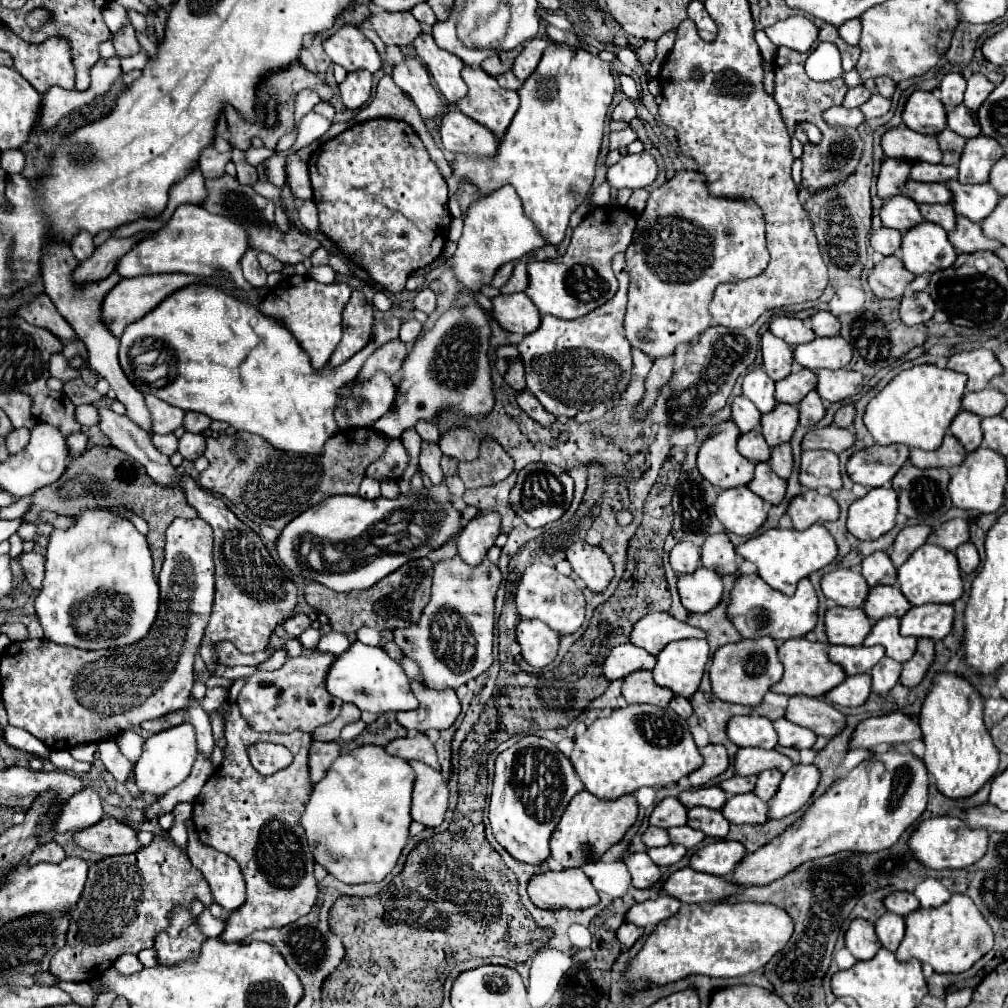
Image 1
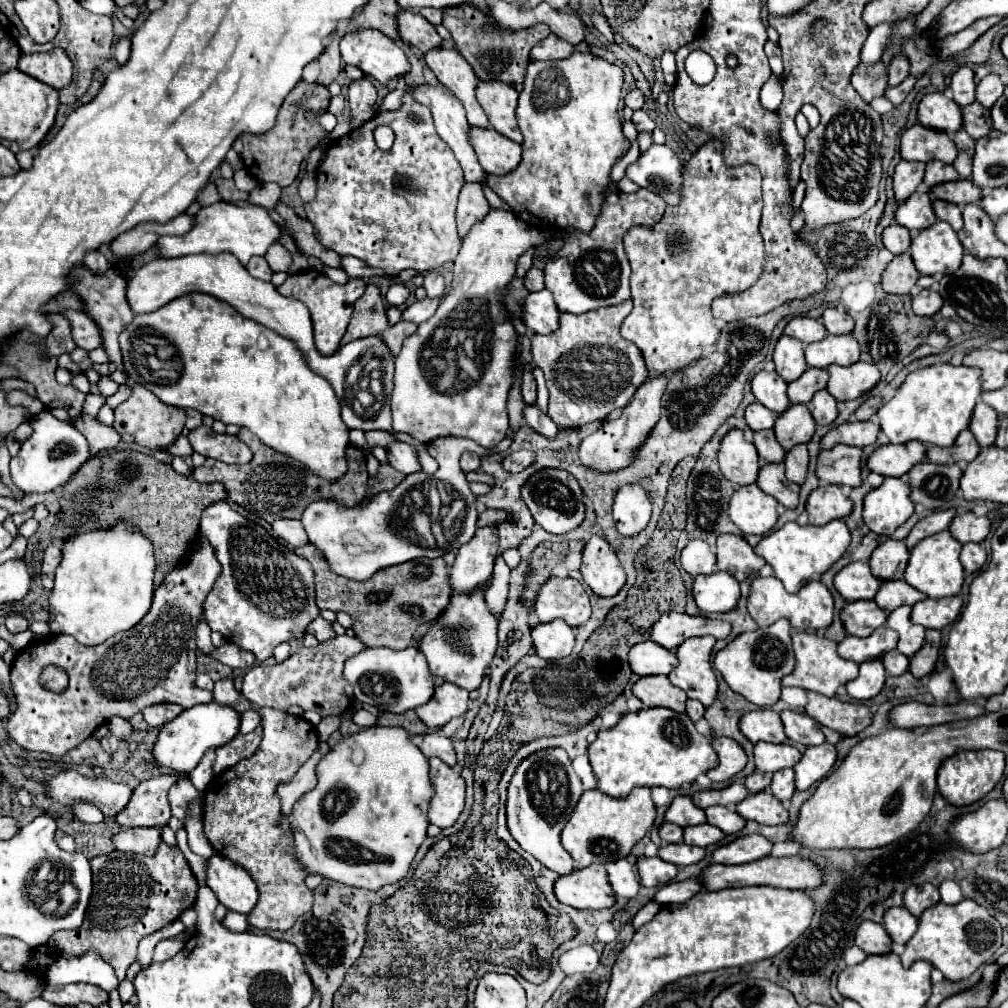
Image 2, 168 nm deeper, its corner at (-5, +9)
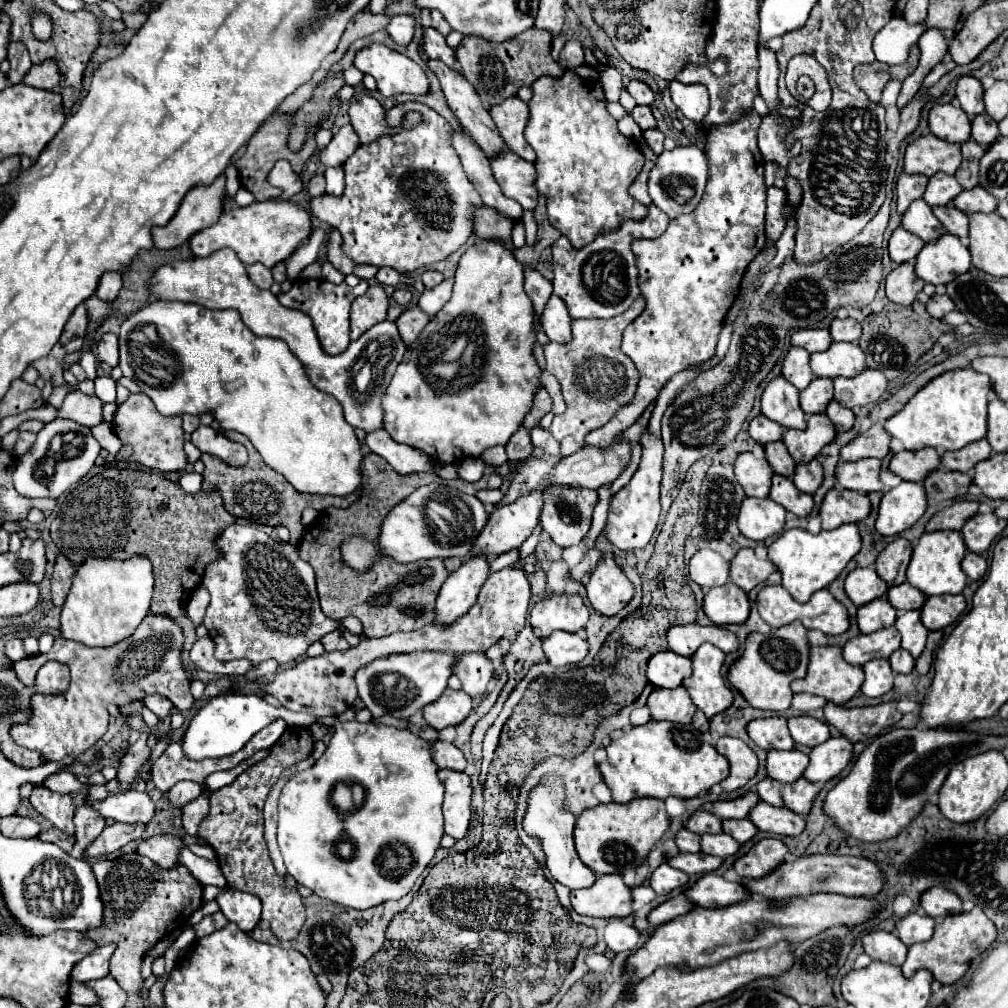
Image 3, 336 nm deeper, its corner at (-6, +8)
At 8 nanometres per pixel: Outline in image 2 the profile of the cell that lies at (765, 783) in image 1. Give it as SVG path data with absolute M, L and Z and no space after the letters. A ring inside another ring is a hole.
M788 768L788 770L778 770L774 774L774 780L770 784L770 792L778 798L778 800L790 800L792 794L796 792L796 786L794 786L794 770Z

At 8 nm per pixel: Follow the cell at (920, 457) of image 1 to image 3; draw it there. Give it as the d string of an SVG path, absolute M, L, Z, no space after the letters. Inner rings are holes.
M985 439L973 441L969 445L965 445L963 449L955 451L955 453L943 453L941 455L941 467L949 469L949 471L963 471L969 473L975 463L979 463L981 459L987 459L991 455L991 447Z

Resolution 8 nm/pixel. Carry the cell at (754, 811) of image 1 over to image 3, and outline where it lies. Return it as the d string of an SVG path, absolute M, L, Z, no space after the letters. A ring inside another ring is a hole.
M759 801L753 809L749 819L761 831L777 833L777 835L799 835L805 829L805 819L793 813L787 807L771 807L765 801Z

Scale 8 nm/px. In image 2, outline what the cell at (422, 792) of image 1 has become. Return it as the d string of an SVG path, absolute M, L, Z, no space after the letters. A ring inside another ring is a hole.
M430 758L430 780L436 794L428 818L438 828L450 828L464 810L464 778L442 760Z

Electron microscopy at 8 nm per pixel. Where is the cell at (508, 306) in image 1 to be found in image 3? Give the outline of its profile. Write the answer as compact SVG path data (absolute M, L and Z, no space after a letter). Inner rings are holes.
M551 295L543 313L541 313L541 327L545 335L555 343L571 341L571 317L567 313L567 307L559 297Z

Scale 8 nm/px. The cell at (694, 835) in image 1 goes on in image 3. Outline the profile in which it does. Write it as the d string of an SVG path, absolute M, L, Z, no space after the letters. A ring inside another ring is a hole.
M717 833L717 835L701 835L701 851L717 857L729 857L737 853L739 843L729 837L727 833Z

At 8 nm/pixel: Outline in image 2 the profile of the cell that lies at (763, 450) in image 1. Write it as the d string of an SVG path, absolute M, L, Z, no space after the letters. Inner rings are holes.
M772 430L754 432L754 446L764 464L772 464L772 462L778 464L778 462L784 462L784 458L786 458L786 450L778 444Z

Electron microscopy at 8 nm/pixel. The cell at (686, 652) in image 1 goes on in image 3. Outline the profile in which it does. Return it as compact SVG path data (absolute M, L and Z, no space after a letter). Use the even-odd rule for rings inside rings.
M703 643L693 655L693 673L691 677L683 679L683 687L691 695L693 703L707 715L713 717L725 711L731 701L733 693L721 675L725 653L711 643Z

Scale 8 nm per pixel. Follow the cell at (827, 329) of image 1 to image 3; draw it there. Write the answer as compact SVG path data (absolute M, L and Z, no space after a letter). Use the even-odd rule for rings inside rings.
M833 319L831 321L831 337L833 341L857 341L861 337L861 325L855 319Z

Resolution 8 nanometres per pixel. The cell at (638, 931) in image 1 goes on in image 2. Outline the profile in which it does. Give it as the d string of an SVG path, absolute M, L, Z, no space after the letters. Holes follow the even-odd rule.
M656 900L648 902L648 904L646 904L638 914L636 914L636 918L634 918L634 922L632 922L634 928L638 930L638 928L642 928L644 924L648 924L648 922L650 922L658 912L660 912L660 908L662 908L662 906L660 906Z

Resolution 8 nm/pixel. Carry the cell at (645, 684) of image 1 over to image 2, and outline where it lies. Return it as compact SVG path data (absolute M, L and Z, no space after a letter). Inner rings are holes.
M644 676L634 684L632 692L644 702L646 708L666 706L674 712L684 712L684 704L688 700L686 692L670 684L666 676Z

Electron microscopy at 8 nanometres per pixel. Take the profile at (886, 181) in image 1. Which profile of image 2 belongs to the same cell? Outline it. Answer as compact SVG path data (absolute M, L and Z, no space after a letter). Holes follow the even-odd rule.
M902 160L896 166L892 184L894 184L894 196L898 202L908 200L912 196L912 192L924 180L924 168L926 168L926 164L922 164L922 162L906 162L906 160Z

